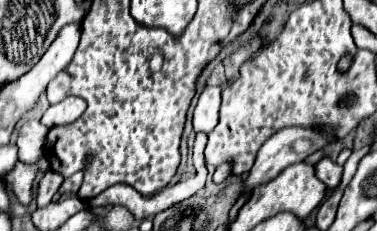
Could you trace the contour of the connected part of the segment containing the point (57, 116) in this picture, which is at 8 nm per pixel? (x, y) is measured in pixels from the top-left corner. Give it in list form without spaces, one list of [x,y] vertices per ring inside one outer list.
[[[66,97],[64,101],[58,103],[58,107],[50,107],[46,111],[46,117],[40,119],[42,125],[46,127],[54,127],[54,125],[60,125],[60,123],[72,123],[76,121],[86,109],[86,103],[78,97]]]

